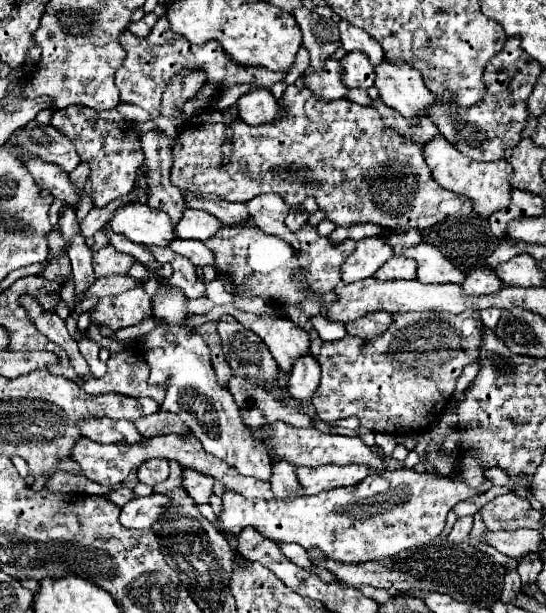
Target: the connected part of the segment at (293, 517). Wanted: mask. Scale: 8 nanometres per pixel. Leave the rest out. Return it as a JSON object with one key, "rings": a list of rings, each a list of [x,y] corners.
{"rings":[[[395,469],[385,471],[381,475],[373,473],[365,477],[361,483],[353,487],[341,487],[339,491],[323,491],[321,495],[311,497],[295,497],[295,499],[245,499],[235,491],[223,493],[223,509],[217,517],[217,529],[225,535],[239,535],[245,527],[257,529],[265,539],[275,543],[299,543],[303,549],[319,549],[329,559],[341,559],[343,563],[363,563],[369,559],[383,559],[389,555],[397,555],[403,549],[411,549],[415,545],[425,545],[437,539],[445,527],[447,513],[461,501],[479,493],[485,493],[493,483],[487,481],[479,487],[469,487],[465,483],[453,483],[449,477],[433,475],[433,473],[417,473],[413,469]]]}

